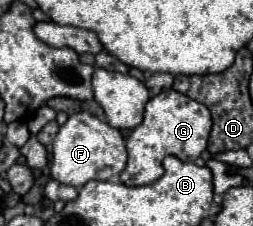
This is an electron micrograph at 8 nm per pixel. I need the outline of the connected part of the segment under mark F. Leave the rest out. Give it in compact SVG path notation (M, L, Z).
M87 111L69 115L67 123L59 129L53 141L51 177L59 183L83 187L87 181L93 179L109 181L113 175L119 175L125 169L125 165L127 165L127 149L121 131Z

